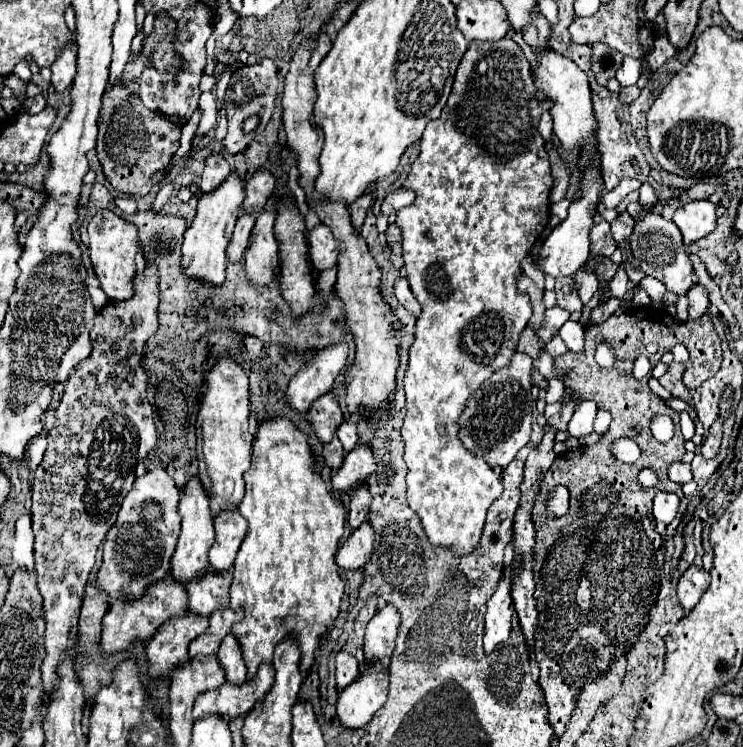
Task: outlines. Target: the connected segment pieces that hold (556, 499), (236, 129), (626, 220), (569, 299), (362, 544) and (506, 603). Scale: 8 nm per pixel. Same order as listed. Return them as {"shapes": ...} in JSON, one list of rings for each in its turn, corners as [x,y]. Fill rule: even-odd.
{"shapes":[[[[557,486],[551,500],[549,500],[549,508],[555,516],[563,516],[569,510],[569,490],[565,486]]],[[[263,58],[253,66],[243,66],[241,70],[233,72],[227,92],[225,92],[225,102],[227,102],[227,116],[229,116],[229,132],[223,140],[223,150],[229,154],[237,154],[243,152],[257,134],[261,134],[267,126],[267,122],[273,116],[273,102],[277,98],[277,86],[279,86],[279,72],[277,66],[271,58]],[[249,116],[259,116],[259,126],[253,132],[243,132],[243,122]]],[[[623,212],[623,214],[617,216],[617,220],[611,222],[611,226],[613,226],[613,234],[615,234],[618,247],[623,250],[626,246],[625,243],[629,238],[629,234],[631,234],[631,230],[633,230],[633,216],[627,214],[627,212]]],[[[559,278],[559,280],[557,280],[557,284],[555,284],[555,292],[557,292],[557,304],[559,304],[563,310],[567,310],[567,312],[581,312],[583,304],[581,304],[581,300],[579,300],[577,292],[573,292],[573,294],[563,294],[561,286],[563,286],[565,282],[567,282],[565,278]]],[[[363,522],[339,548],[337,564],[347,570],[363,568],[371,560],[373,544],[375,544],[375,530],[371,522]]],[[[517,560],[517,562],[513,562],[513,566],[509,566],[507,574],[501,576],[495,594],[487,602],[485,640],[483,640],[485,652],[491,652],[497,644],[505,642],[509,638],[509,634],[511,634],[511,618],[513,618],[511,590],[513,590],[513,580],[519,578],[519,574],[523,570],[521,562],[523,560]]]]}

